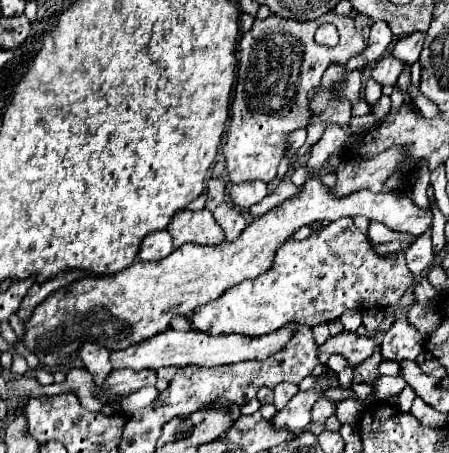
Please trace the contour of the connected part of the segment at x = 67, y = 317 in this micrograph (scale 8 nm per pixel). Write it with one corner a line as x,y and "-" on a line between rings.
309,179
301,191
283,201
281,205
257,217
251,225
241,231
237,241
223,241
215,247
203,247
187,243
175,249
169,257
145,263
135,261
129,269
117,275
105,277
83,277
73,281
69,287
49,295
33,311
29,323
25,325
23,343
39,361
49,369
49,365
65,365
73,357
83,341
91,341
107,347
109,351
125,349
129,345
141,343
157,333
171,327
171,319
181,315
189,321
193,309
207,305
221,297
229,287
239,285
245,279
255,279
273,265
277,249
293,237
301,225
311,225
317,219
335,221
341,217
367,217
369,221
379,221
393,231
407,231
411,235
423,235
431,227
431,211
419,209
405,193
369,193
365,189
351,193
349,197
333,197
331,189
319,179

